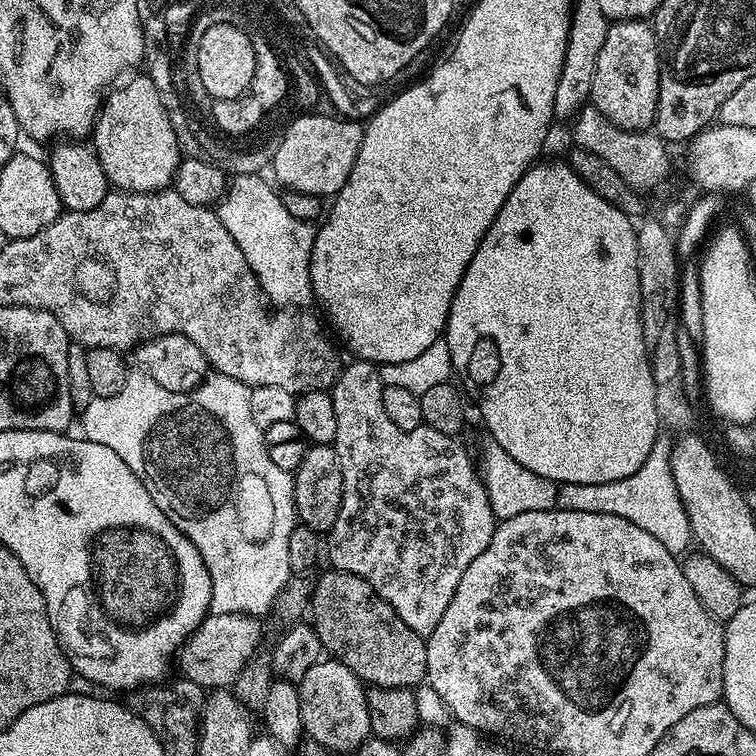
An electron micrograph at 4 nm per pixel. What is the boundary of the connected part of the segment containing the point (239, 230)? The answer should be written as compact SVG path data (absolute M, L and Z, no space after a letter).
M260 174L232 176L218 201L218 215L222 226L226 226L234 242L238 242L238 250L246 256L250 270L260 283L263 299L277 309L300 310L314 300L310 258L316 241L316 228L290 218L290 210L286 210L281 193L276 193L264 178Z

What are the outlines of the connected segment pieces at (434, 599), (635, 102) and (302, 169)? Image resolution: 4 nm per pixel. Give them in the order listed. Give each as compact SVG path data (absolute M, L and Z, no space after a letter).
M356 358L351 362L353 364L345 363L341 367L340 374L330 389L334 402L335 421L338 422L338 434L334 447L338 454L338 466L342 466L342 506L338 510L338 518L331 532L326 536L326 556L329 561L332 559L331 567L335 571L358 574L358 578L370 582L370 586L374 586L376 593L396 611L398 618L402 618L402 622L410 626L410 630L427 638L434 630L434 626L442 622L442 614L446 614L446 606L450 606L450 598L454 598L454 590L458 590L458 582L462 582L462 574L466 574L466 566L470 566L470 562L478 558L478 554L482 554L486 546L490 546L490 538L494 534L498 521L492 515L490 498L481 473L474 460L474 465L472 465L467 450L459 444L461 441L455 436L438 434L438 430L427 426L414 430L398 430L398 426L390 422L390 417L386 415L386 410L382 407L382 390L385 381L380 380L381 369L369 360Z
M647 19L609 23L606 42L602 42L602 50L598 50L591 107L597 108L610 123L622 130L642 132L656 123L659 85L660 47L656 44L655 27Z
M339 115L300 121L284 139L283 146L278 146L278 154L273 156L270 165L271 171L276 171L285 189L321 198L335 197L346 178L350 178L350 170L354 170L354 158L358 158L364 130L363 123Z

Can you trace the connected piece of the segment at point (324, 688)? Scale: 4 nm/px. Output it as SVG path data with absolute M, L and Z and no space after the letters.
M331 658L321 659L319 664L306 670L306 674L298 681L298 687L307 739L317 740L333 753L352 754L372 736L368 692L345 664L339 664Z

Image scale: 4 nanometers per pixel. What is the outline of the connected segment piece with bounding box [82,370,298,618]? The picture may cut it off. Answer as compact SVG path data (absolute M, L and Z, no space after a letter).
M132 370L129 371L126 378L126 386L122 386L122 390L118 390L118 394L93 396L90 406L83 408L84 432L82 432L82 436L83 439L90 442L98 442L98 446L110 446L110 450L114 450L114 454L118 454L118 458L122 458L122 462L126 462L126 466L130 466L130 470L142 482L142 486L146 486L154 506L158 506L158 510L162 510L162 514L166 514L166 518L170 518L170 522L174 522L174 526L178 526L178 530L182 530L182 534L186 538L190 538L190 542L194 542L194 546L198 550L198 554L202 554L202 562L206 562L206 570L210 574L211 611L218 614L246 614L264 618L264 615L265 617L269 615L272 603L278 598L279 592L288 584L293 575L290 570L290 530L296 528L298 521L292 493L293 473L282 470L279 466L274 466L274 462L270 462L270 458L266 454L264 429L258 426L258 422L254 422L254 417L250 414L251 393L252 389L248 385L219 374L205 376L201 384L192 392L171 392L158 386L158 382L154 382L154 378Z

